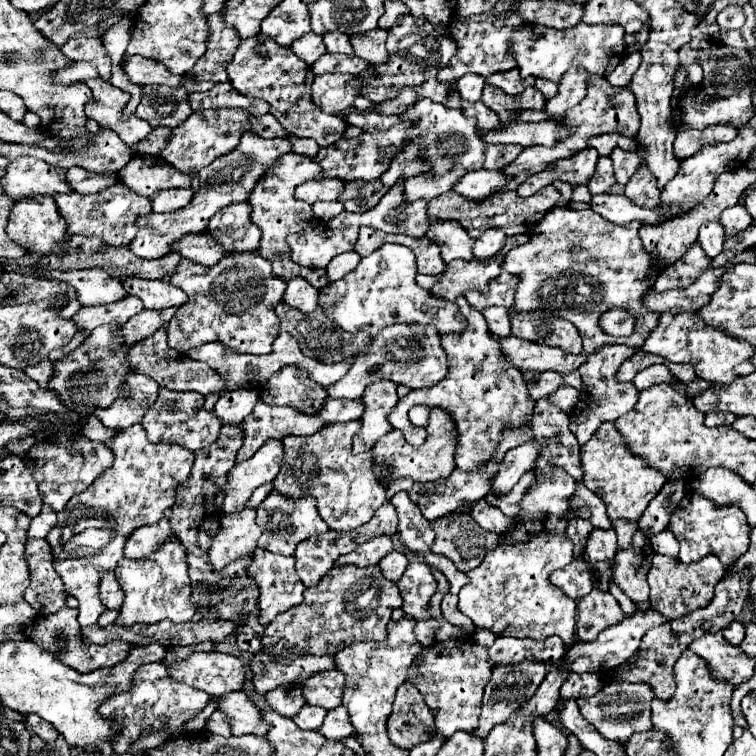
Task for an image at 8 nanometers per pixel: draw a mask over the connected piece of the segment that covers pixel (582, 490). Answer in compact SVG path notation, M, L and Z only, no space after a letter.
M576 484L576 492L570 498L570 506L576 512L576 516L590 520L596 528L610 528L610 518L606 516L604 502L584 484Z

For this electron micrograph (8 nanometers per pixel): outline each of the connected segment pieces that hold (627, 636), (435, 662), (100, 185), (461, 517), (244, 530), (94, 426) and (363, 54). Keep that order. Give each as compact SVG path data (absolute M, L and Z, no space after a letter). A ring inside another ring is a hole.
M648 608L646 612L634 612L634 616L624 618L622 622L606 628L604 632L598 634L598 638L594 642L576 642L568 648L566 652L566 664L570 666L572 672L604 672L608 668L616 668L618 664L626 662L630 656L634 656L634 652L638 650L638 644L642 640L642 636L650 630L650 628L658 628L662 624L666 624L670 620L666 620L666 616L662 616L660 612L654 612L652 608Z
M464 642L462 646L450 650L430 646L422 652L422 658L424 664L420 668L420 680L416 680L416 686L424 694L424 702L436 718L436 730L446 738L458 730L476 730L484 686L488 684L492 672L492 666L488 664L488 648L474 642Z
M68 168L66 170L66 182L70 182L70 188L78 194L94 194L104 190L106 186L112 186L118 182L116 176L98 176L94 172L86 172L84 168Z
M454 512L442 520L432 520L430 528L436 532L434 552L450 558L458 570L474 570L486 552L498 546L498 536L480 528L470 514Z
M242 510L234 514L222 514L218 530L210 534L208 558L212 570L224 570L230 562L248 556L256 550L260 528L254 522L256 510Z
M90 416L84 426L86 426L82 430L84 436L88 436L90 440L96 440L96 442L108 442L116 434L116 430L112 430L112 428L102 428L100 420L96 420L94 416Z
M374 28L366 34L358 34L350 38L354 54L370 64L384 64L388 60L388 52L384 48L386 42L386 30Z

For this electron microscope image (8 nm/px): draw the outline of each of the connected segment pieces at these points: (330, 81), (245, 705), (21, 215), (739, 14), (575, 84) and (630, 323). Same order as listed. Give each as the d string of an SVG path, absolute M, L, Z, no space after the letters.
M324 74L324 76L316 76L314 80L312 98L322 112L338 114L346 108L352 108L358 90L360 90L360 82L356 76Z
M242 690L220 696L216 710L226 714L234 736L242 736L242 734L262 736L268 730L268 726L260 718L260 710L248 700L248 696Z
M38 196L38 198L28 198L22 202L16 202L16 206L10 214L6 234L10 240L20 244L28 252L34 252L40 256L48 256L48 254L62 256L62 252L66 252L64 248L66 248L66 240L68 240L66 228L68 228L68 224L64 220L64 216L58 212L54 198L52 196Z
M728 5L718 14L716 22L721 28L738 29L744 25L745 15L740 6Z
M570 68L558 84L558 94L546 102L544 112L562 118L570 108L574 108L582 96L586 96L586 76L584 68Z
M613 308L600 316L600 326L612 336L630 336L634 330L634 318L624 308Z

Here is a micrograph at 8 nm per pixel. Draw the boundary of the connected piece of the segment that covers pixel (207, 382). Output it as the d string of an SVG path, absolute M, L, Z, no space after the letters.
M160 328L156 334L152 334L150 338L134 344L128 354L126 360L130 362L132 370L138 370L146 376L150 376L152 380L156 380L160 386L170 388L170 390L194 390L200 392L204 396L208 394L220 394L224 392L222 388L222 376L218 376L218 372L214 372L208 364L202 364L198 360L190 360L188 356L182 356L178 352L174 352L168 344L166 344L166 330Z

